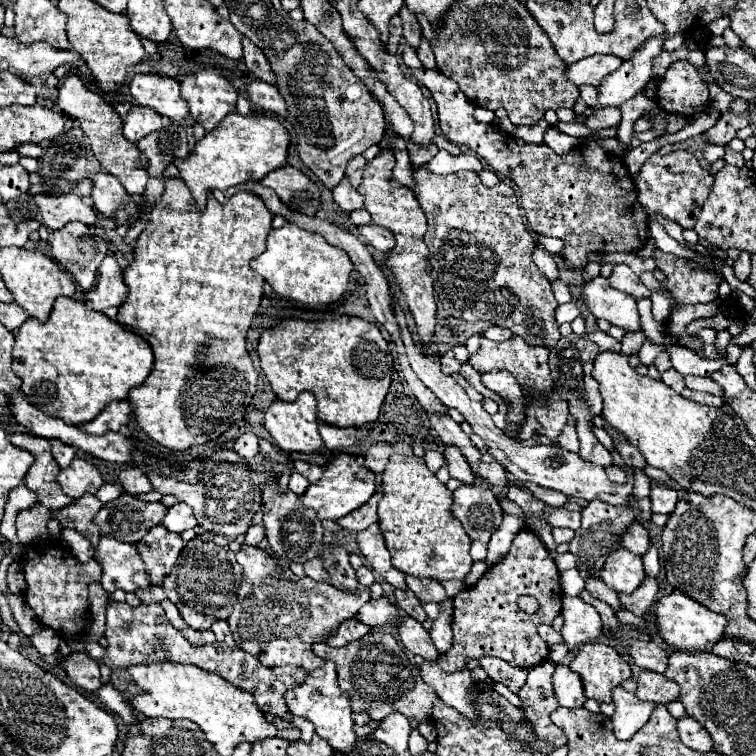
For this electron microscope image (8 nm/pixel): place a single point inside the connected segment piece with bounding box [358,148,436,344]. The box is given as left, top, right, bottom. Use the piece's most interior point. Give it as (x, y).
(390, 204)

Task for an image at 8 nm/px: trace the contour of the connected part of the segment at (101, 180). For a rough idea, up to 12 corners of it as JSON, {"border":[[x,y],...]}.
{"border":[[108,172],[92,178],[94,208],[106,216],[130,196]]}

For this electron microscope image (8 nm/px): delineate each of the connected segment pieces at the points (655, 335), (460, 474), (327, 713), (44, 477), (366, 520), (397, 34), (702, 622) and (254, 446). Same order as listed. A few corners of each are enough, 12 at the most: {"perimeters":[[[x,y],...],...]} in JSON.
{"perimeters":[[[638,300],[642,332],[658,346],[682,346],[664,324],[652,318],[652,302]],[[448,444],[444,458],[450,478],[474,484],[472,468],[462,452]],[[334,662],[286,692],[292,714],[342,754],[356,742]],[[32,434],[10,442],[36,458],[24,484],[50,510],[74,500],[60,492],[50,442]],[[380,488],[374,496],[336,520],[342,528],[360,532],[376,524]],[[400,16],[390,20],[390,36],[386,42],[388,54],[396,54],[402,38]],[[682,592],[656,604],[660,638],[702,652],[728,620]],[[248,432],[234,442],[244,460],[258,454],[258,436]]]}

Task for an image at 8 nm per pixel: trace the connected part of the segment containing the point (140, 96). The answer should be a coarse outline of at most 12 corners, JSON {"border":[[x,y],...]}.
{"border":[[136,76],[130,96],[160,116],[182,120],[188,104],[176,80]]}

